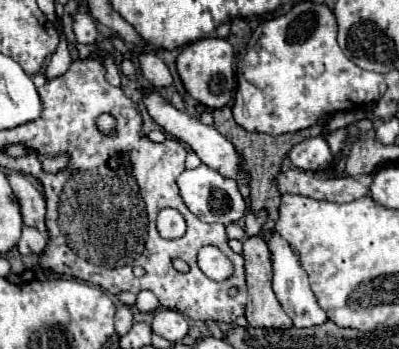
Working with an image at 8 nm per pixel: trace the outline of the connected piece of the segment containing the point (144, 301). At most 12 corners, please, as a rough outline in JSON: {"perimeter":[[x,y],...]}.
{"perimeter":[[140,291],[136,307],[156,311],[158,299],[152,291]]}

